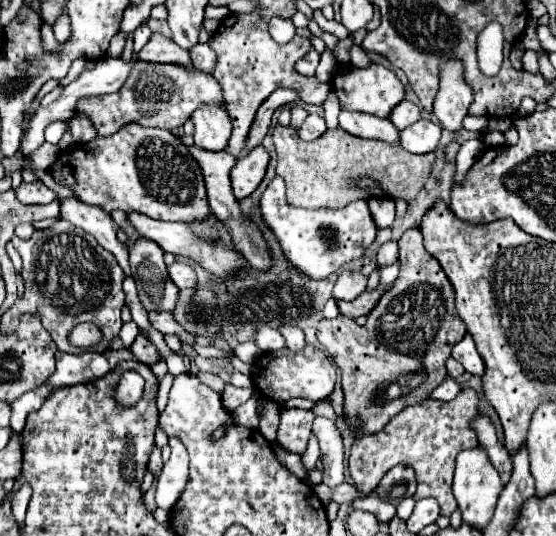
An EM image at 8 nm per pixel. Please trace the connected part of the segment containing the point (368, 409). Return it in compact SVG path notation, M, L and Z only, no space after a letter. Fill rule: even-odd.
M406 230L398 240L398 246L400 274L370 312L364 326L358 326L356 320L342 314L318 324L318 340L342 370L344 412L340 418L344 424L348 424L346 418L362 420L358 430L350 428L354 438L380 432L380 428L402 412L402 408L426 400L448 376L444 362L450 356L452 346L466 334L466 326L456 314L454 288L438 260L424 250L420 230ZM440 304L446 308L442 320Z

